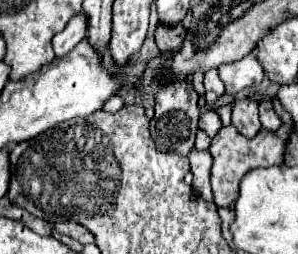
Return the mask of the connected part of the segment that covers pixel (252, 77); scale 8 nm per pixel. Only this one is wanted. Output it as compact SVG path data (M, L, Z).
M250 54L246 58L238 60L238 62L220 66L218 72L220 72L220 80L226 86L228 96L236 96L244 88L258 86L262 82L262 78L264 78L264 68Z

